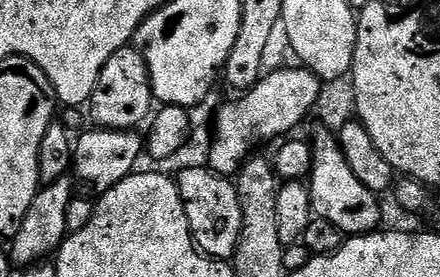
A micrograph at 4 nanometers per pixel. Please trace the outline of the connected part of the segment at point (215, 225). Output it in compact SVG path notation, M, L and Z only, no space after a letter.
M209 166L188 168L176 176L178 192L184 201L190 232L199 251L219 261L233 260L242 232L242 206L237 186L227 176L218 175Z

